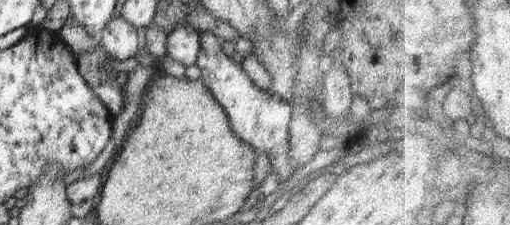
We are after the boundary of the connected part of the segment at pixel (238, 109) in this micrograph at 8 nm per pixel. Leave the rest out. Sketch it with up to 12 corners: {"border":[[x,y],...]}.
{"border":[[201,32],[196,64],[237,137],[284,183],[291,105]]}

